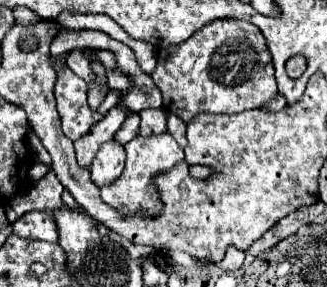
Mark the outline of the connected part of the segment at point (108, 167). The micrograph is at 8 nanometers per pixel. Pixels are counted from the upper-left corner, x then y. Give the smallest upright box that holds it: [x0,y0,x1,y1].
[91,139,125,187]

